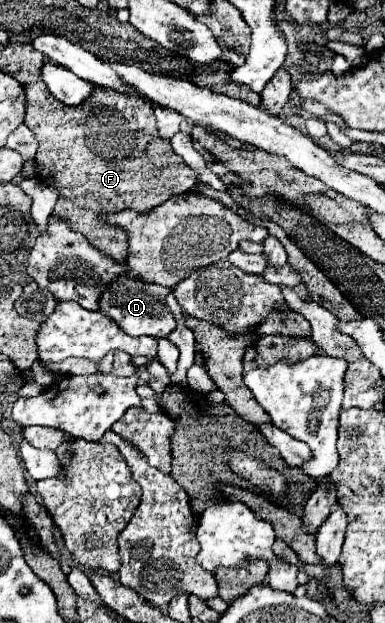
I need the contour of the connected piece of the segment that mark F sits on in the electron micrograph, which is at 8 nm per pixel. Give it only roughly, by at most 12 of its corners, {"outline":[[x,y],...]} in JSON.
{"outline":[[27,84],[37,178],[63,218],[127,264],[103,214],[151,212],[197,174],[153,104],[95,86],[63,106]]}

